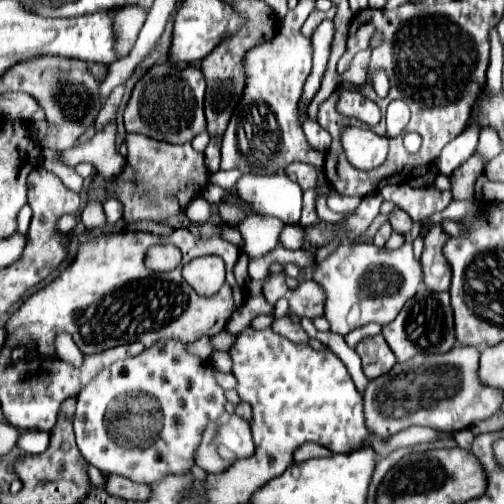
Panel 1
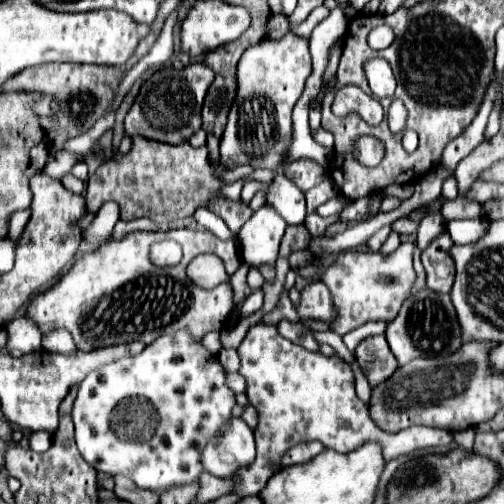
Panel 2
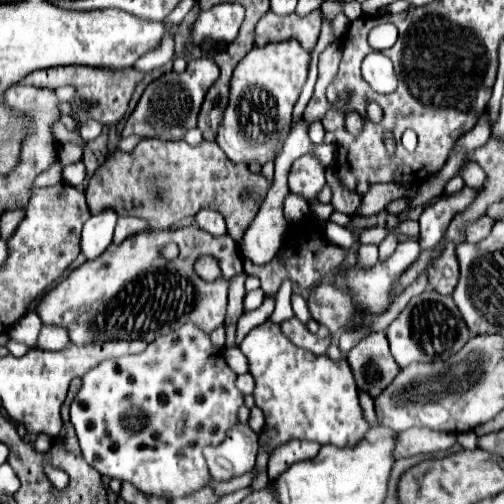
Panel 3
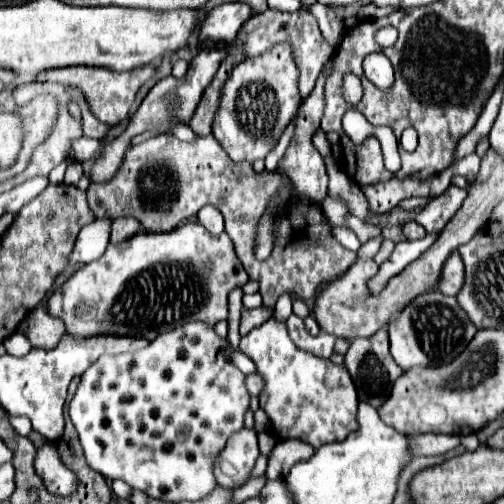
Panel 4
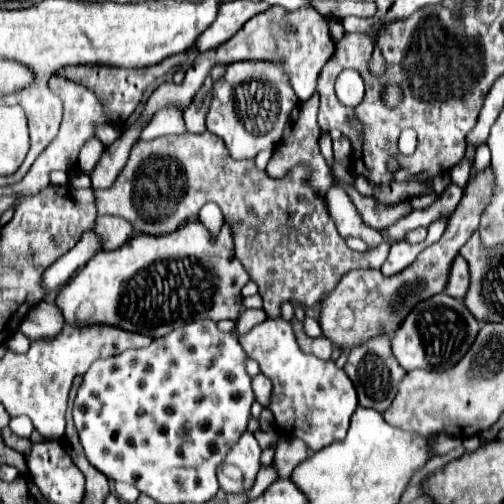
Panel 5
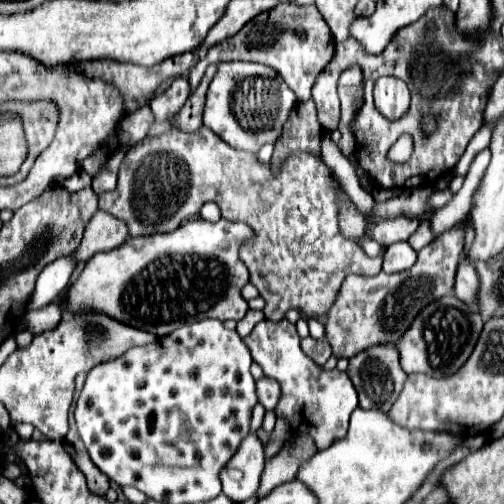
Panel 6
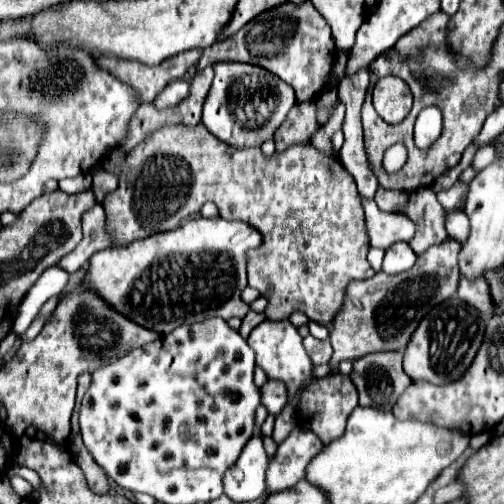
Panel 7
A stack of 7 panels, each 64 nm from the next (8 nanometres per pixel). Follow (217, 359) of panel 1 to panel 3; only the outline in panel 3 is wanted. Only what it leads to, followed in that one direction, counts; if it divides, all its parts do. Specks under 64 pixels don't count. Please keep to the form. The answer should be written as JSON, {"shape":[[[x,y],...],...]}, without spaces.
{"shape":[[[228,346],[228,348],[224,348],[224,358],[226,358],[226,362],[230,364],[230,368],[232,368],[236,374],[240,374],[240,372],[248,372],[246,358],[244,358],[244,354],[242,354],[236,346]]]}

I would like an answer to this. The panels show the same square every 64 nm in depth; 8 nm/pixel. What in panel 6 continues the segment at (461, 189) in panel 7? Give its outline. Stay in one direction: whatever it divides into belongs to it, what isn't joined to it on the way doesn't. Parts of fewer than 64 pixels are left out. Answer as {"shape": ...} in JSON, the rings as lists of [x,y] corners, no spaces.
{"shape":[[[434,190],[434,192],[430,194],[430,198],[428,198],[428,204],[438,210],[438,208],[446,206],[446,204],[450,202],[450,198],[452,198],[450,190]]]}

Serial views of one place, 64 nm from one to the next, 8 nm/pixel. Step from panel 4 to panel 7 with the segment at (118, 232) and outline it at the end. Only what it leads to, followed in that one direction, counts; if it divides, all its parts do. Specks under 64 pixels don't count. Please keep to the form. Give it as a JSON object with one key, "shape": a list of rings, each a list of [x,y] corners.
{"shape":[[[96,204],[90,212],[84,214],[82,218],[82,228],[84,228],[84,240],[78,244],[76,250],[80,250],[84,256],[92,256],[98,250],[112,247],[112,241],[105,232],[105,211],[100,204]]]}

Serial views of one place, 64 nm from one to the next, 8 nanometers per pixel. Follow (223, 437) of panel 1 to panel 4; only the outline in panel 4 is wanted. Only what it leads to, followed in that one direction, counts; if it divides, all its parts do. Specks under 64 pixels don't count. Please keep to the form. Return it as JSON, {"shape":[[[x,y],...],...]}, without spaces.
{"shape":[[[242,428],[240,432],[234,432],[220,456],[216,456],[214,460],[216,482],[222,488],[230,490],[242,486],[248,480],[258,456],[260,452],[256,432],[252,428]]]}

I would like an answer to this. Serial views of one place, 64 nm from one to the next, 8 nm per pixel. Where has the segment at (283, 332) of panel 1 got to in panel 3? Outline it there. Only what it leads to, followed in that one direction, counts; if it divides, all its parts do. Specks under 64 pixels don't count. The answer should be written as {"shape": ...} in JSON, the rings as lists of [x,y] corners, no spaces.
{"shape":[[[298,318],[288,320],[288,322],[282,322],[280,328],[282,328],[284,336],[286,336],[288,340],[292,340],[292,344],[296,344],[296,346],[300,346],[300,348],[304,348],[304,350],[310,350],[310,352],[314,352],[314,354],[326,352],[328,344],[330,344],[328,338],[320,338],[320,336],[312,334]]]}

